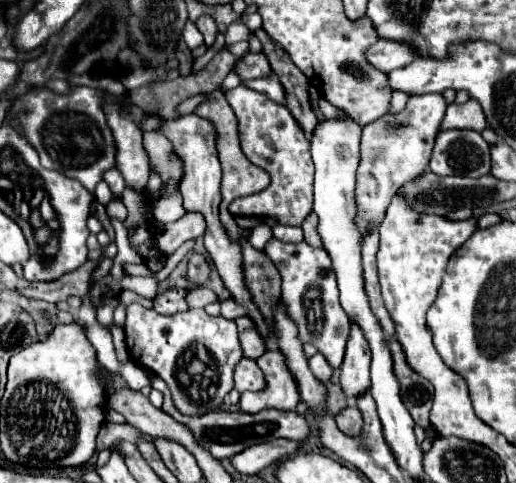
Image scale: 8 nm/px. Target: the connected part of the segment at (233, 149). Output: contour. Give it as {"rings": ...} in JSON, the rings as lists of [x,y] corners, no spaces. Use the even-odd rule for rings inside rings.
{"rings":[[[213,91],[213,93],[209,93],[209,101],[203,103],[203,105],[199,105],[199,107],[195,109],[195,113],[197,113],[199,117],[205,117],[205,119],[213,121],[213,127],[217,129],[217,155],[219,155],[219,161],[221,161],[221,167],[223,167],[223,183],[221,183],[223,203],[221,203],[221,213],[219,213],[219,217],[221,217],[221,223],[227,225],[229,235],[239,241],[239,237],[241,237],[243,233],[247,233],[247,229],[237,227],[237,223],[233,221],[231,213],[227,211],[227,205],[229,205],[233,199],[241,197],[241,195],[251,195],[251,193],[263,191],[263,189],[269,185],[269,175],[267,175],[263,169],[259,169],[259,167],[255,167],[253,163],[249,163],[247,157],[241,153],[239,139],[237,139],[237,117],[235,117],[231,105],[227,103],[223,91]]]}

